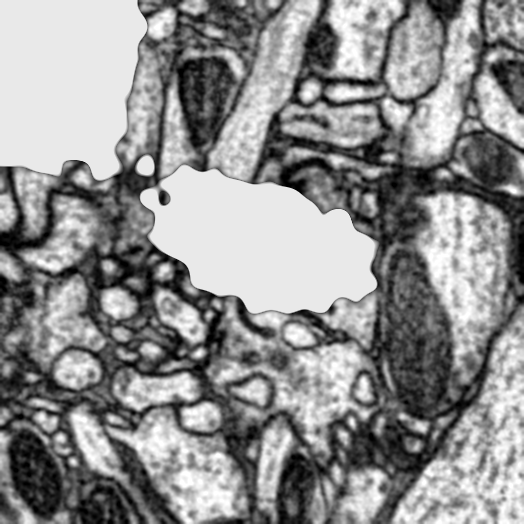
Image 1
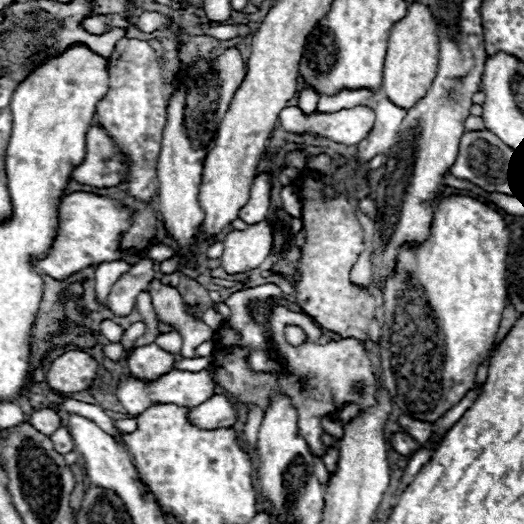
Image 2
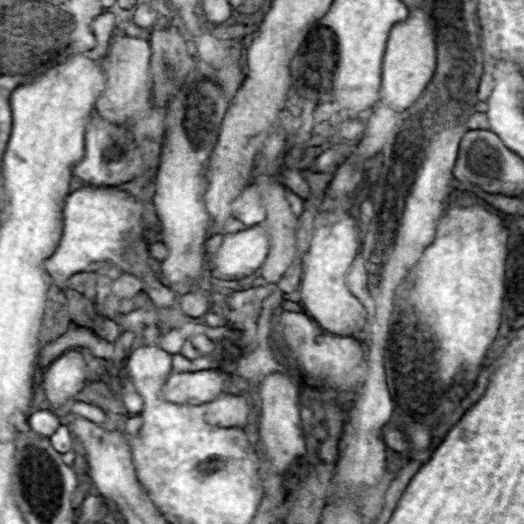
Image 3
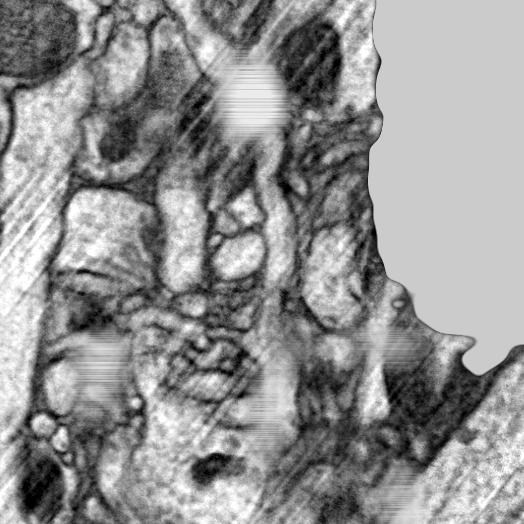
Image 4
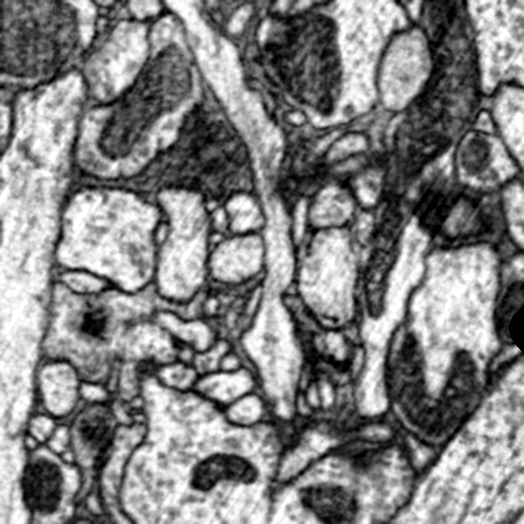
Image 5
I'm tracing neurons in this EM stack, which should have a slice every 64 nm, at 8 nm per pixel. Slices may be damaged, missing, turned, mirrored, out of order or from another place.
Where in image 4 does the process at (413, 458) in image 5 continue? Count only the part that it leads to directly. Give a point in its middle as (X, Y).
(420, 448)

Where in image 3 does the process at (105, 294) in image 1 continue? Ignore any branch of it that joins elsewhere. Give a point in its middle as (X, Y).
(124, 287)

